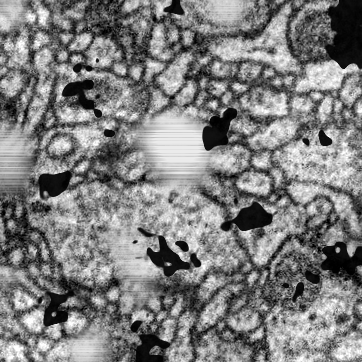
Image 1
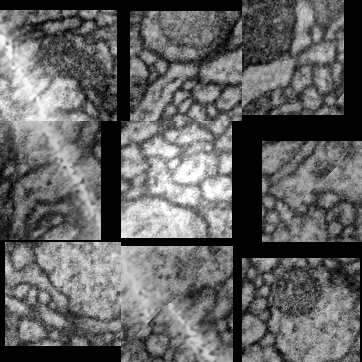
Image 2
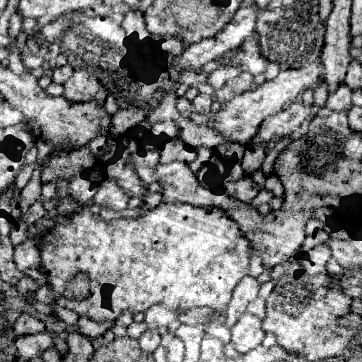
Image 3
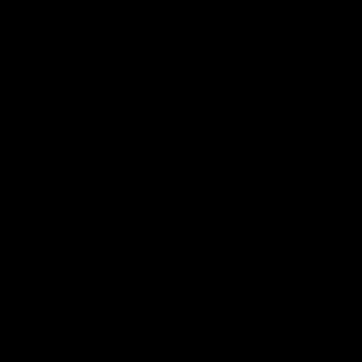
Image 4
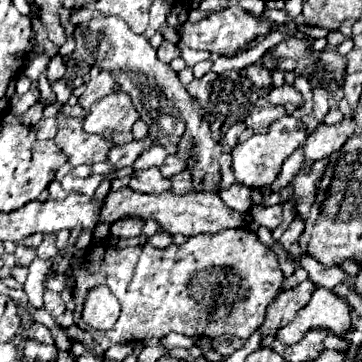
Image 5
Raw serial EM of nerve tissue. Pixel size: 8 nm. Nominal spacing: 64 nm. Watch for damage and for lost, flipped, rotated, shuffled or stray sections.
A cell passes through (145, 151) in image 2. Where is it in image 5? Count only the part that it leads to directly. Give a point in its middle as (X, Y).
(181, 183)

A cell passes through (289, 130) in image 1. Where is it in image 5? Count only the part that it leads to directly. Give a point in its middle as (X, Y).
(328, 139)

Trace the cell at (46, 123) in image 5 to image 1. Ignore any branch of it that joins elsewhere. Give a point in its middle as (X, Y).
(10, 87)

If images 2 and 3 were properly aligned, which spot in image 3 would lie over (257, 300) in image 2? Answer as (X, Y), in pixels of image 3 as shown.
(257, 302)

